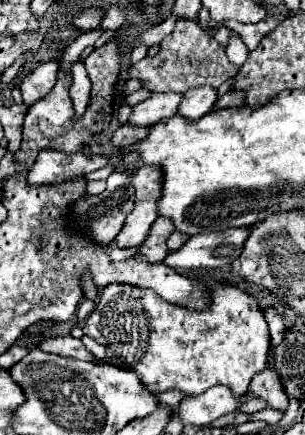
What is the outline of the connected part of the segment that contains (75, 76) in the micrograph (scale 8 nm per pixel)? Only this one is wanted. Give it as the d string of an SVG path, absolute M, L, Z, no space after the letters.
M90 47L86 48L83 53L83 59L78 61L72 67L72 84L69 88L69 94L74 104L75 116L81 117L85 113L90 100L91 82L84 65L85 58L90 54Z

